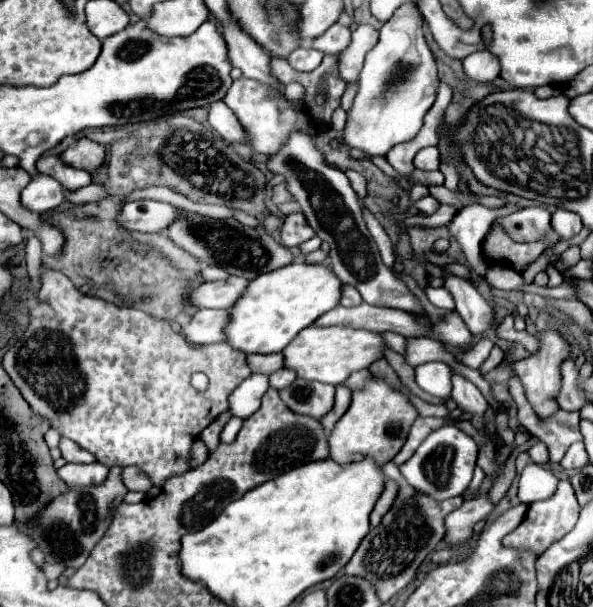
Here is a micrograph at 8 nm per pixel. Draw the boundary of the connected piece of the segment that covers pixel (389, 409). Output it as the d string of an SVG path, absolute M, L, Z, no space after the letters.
M370 374L368 386L352 394L352 404L348 412L332 428L332 434L328 438L330 458L338 464L348 464L370 456L378 462L378 466L382 466L390 462L396 456L396 452L404 446L408 430L412 428L412 422L416 418L418 410L406 394L392 388L388 382L384 382L384 378Z

